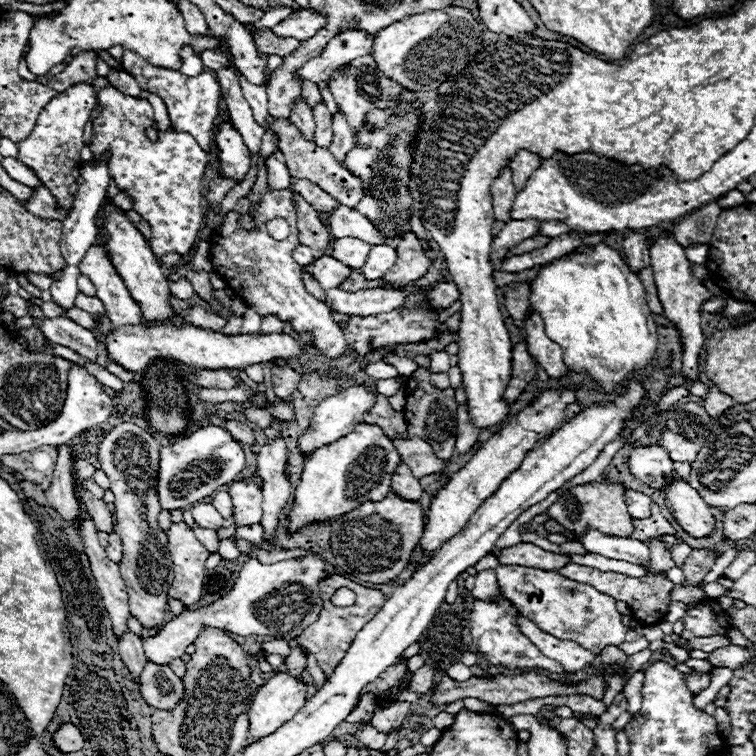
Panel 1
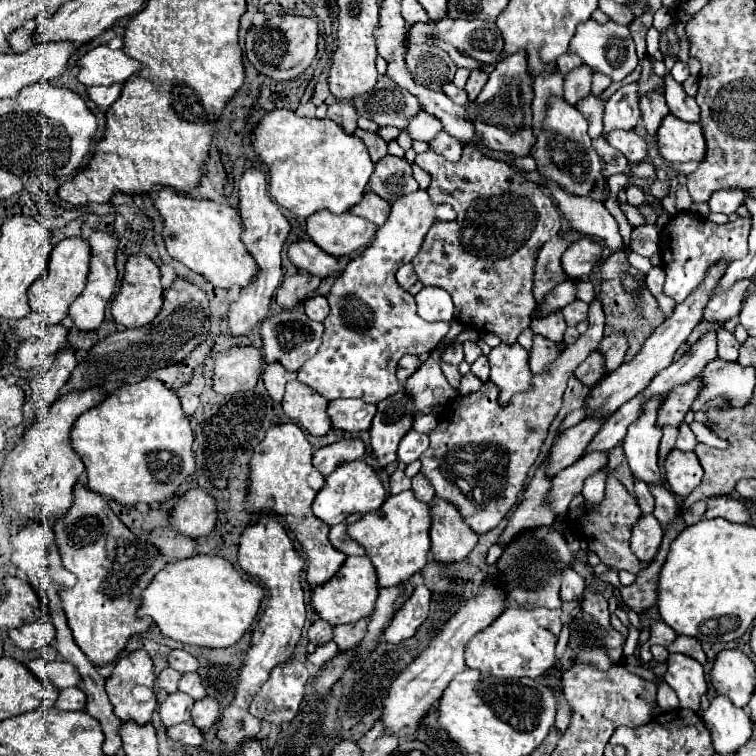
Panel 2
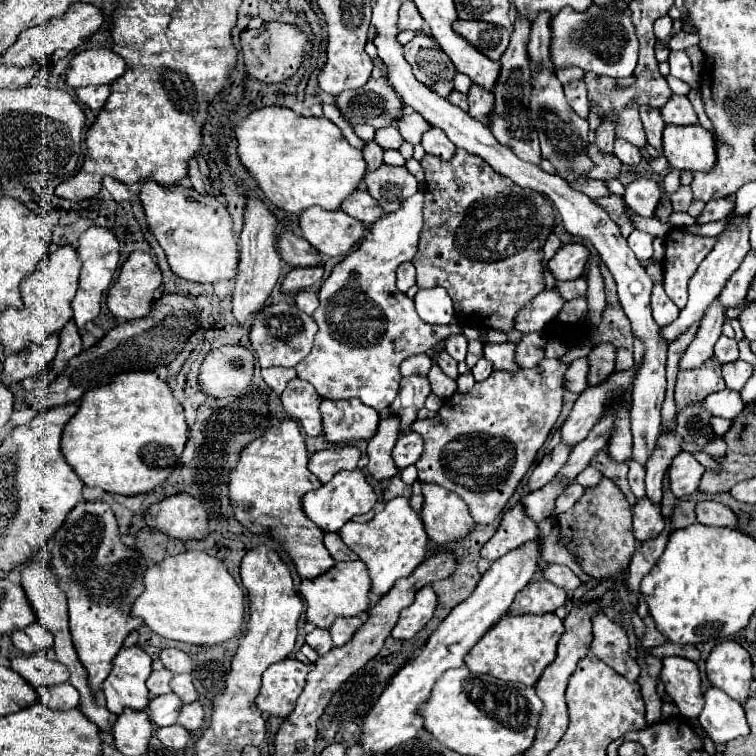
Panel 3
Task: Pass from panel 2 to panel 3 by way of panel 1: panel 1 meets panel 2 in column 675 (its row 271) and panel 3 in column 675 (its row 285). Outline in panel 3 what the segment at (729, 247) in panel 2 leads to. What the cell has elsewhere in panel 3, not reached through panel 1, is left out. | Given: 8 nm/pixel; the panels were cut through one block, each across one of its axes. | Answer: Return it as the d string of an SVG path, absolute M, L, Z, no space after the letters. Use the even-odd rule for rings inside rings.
M674 228L666 234L664 256L664 290L678 308L684 308L688 298L688 280L696 268L712 252L718 238L706 238L688 232L686 228Z

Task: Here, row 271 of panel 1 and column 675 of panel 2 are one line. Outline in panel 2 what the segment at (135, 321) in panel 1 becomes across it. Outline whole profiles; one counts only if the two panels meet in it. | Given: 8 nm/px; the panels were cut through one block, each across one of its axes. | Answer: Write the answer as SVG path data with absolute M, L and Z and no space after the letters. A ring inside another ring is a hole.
M666 68L666 76L664 76L664 96L666 96L666 104L670 108L670 114L678 116L680 120L686 122L698 122L700 118L700 108L696 104L694 98L690 98L684 88L672 78L672 70Z

